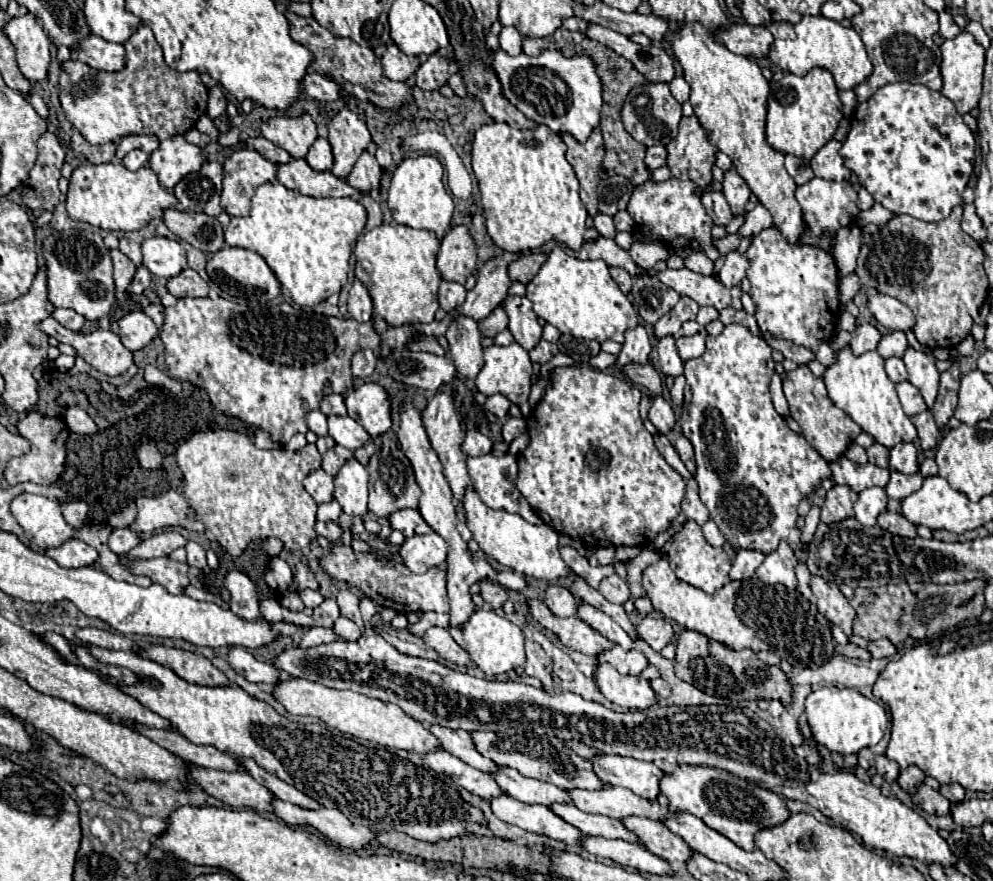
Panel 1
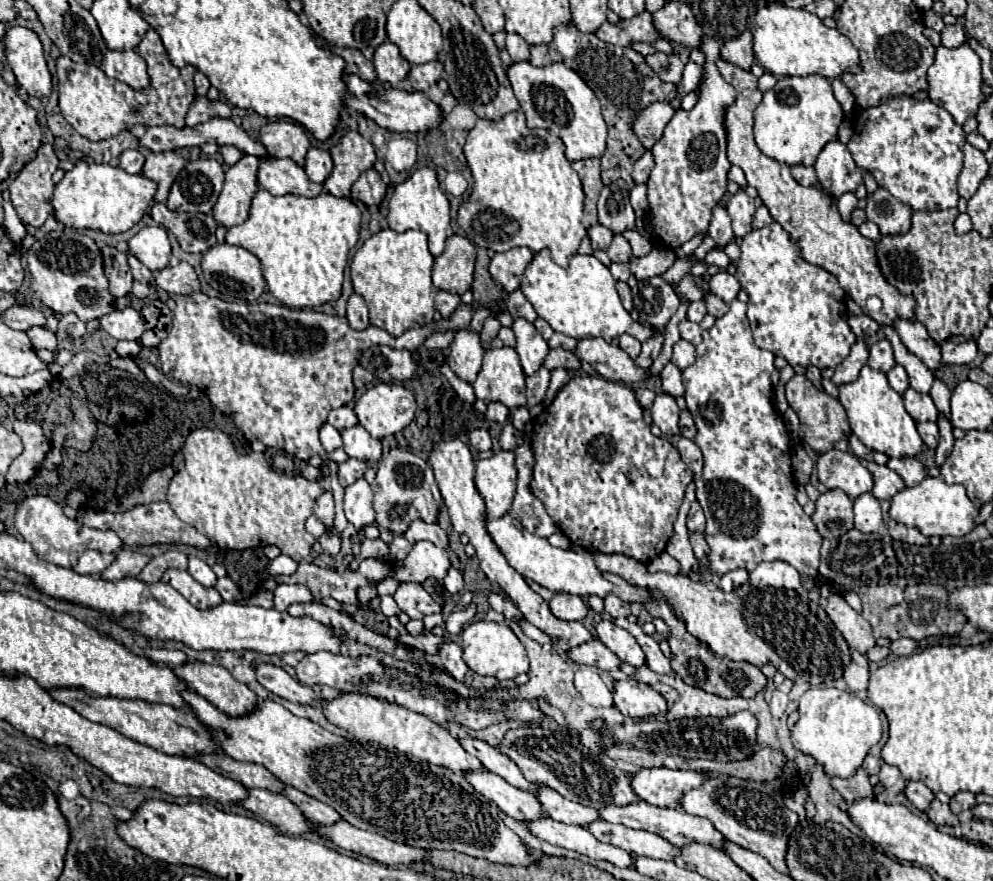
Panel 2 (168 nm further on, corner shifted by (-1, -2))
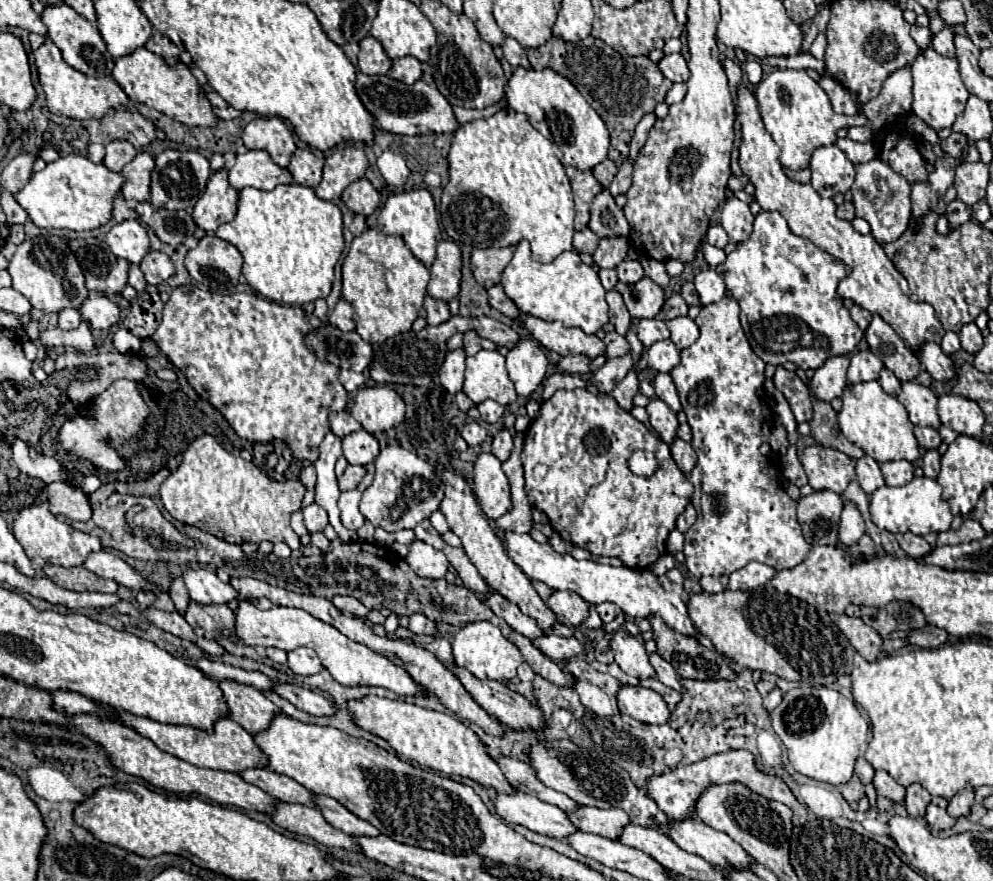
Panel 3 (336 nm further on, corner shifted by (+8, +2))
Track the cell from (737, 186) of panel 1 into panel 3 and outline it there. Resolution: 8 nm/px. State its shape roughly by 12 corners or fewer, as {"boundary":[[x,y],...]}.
{"boundary":[[737,197],[721,209],[721,225],[731,243],[743,243],[755,217]]}

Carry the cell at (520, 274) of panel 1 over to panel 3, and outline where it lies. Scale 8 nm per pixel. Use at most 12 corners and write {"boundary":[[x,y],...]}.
{"boundary":[[513,247],[473,249],[471,271],[479,285],[497,285]]}

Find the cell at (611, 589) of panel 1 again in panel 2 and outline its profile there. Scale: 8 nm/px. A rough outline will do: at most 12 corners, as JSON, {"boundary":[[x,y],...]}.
{"boundary":[[618,595],[604,597],[604,611],[610,617],[628,617],[630,603]]}

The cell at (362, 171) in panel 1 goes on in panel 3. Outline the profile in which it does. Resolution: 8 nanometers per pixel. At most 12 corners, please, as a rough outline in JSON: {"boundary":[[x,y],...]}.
{"boundary":[[367,179],[351,183],[341,199],[349,211],[371,215],[379,193]]}

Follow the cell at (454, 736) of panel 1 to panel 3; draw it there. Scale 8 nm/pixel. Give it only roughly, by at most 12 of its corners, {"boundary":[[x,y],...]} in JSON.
{"boundary":[[501,757],[495,761],[509,783],[563,811],[575,811],[567,795],[545,787],[529,763]]}

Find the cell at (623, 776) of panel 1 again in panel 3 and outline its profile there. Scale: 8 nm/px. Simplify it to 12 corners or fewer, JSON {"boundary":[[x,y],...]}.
{"boundary":[[745,749],[715,753],[649,779],[645,791],[673,821],[689,819],[709,785],[741,783],[807,821],[779,777]]}

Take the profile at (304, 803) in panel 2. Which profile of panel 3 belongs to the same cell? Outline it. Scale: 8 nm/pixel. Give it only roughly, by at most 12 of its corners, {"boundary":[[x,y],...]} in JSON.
{"boundary":[[315,795],[317,809],[349,835],[377,837],[379,829],[339,801]]}

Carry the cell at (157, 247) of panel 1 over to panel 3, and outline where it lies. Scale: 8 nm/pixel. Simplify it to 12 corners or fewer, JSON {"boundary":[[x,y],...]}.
{"boundary":[[139,221],[117,223],[105,243],[117,257],[139,263],[149,251]]}

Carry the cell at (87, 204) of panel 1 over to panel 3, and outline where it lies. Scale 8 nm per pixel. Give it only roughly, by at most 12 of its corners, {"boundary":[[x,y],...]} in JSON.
{"boundary":[[71,153],[15,201],[41,229],[105,225],[123,175]]}

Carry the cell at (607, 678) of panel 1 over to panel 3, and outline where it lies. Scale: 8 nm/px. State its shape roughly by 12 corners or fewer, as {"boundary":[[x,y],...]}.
{"boundary":[[623,685],[619,711],[635,721],[663,725],[669,707],[645,687]]}

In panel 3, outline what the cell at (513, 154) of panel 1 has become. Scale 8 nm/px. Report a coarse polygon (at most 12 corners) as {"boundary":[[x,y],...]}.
{"boundary":[[511,107],[461,125],[439,207],[471,247],[571,251],[559,149]]}

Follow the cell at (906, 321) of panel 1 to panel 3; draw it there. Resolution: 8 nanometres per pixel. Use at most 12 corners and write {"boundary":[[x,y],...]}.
{"boundary":[[937,343],[919,349],[919,361],[937,381],[955,377],[953,361]]}

